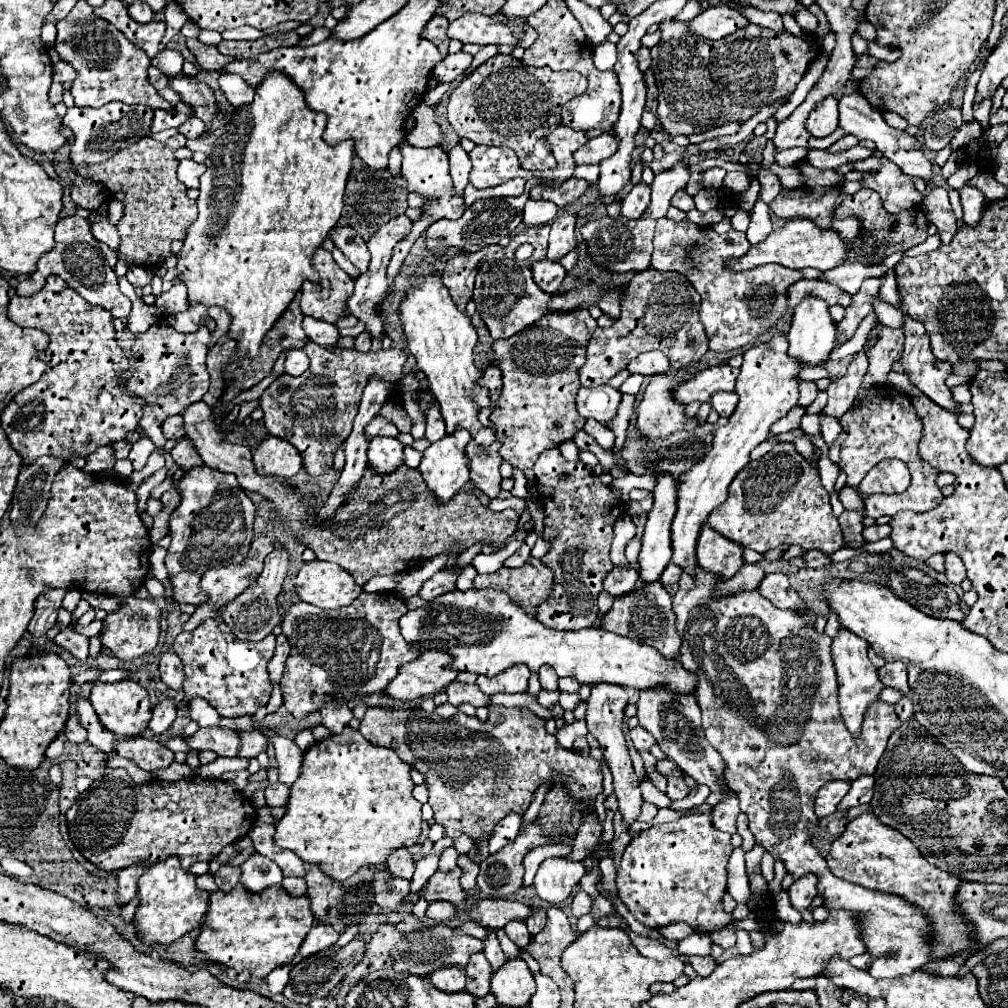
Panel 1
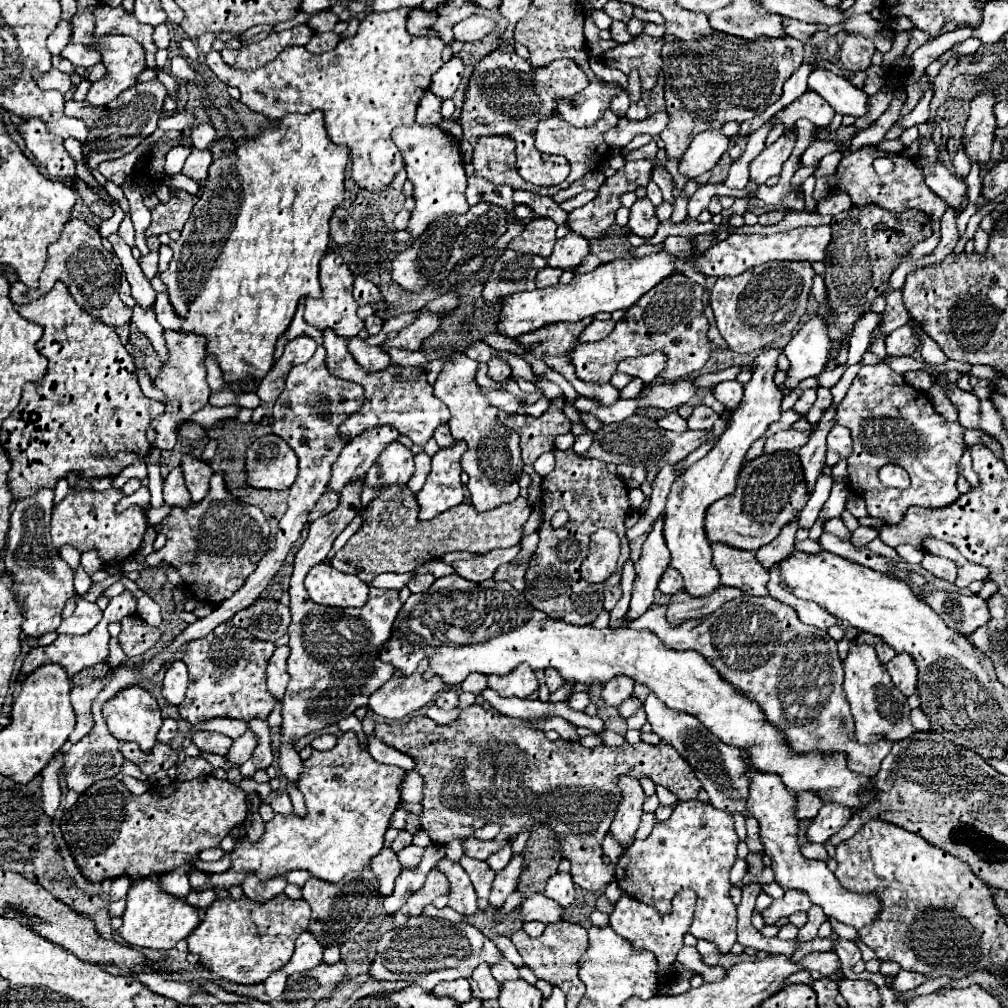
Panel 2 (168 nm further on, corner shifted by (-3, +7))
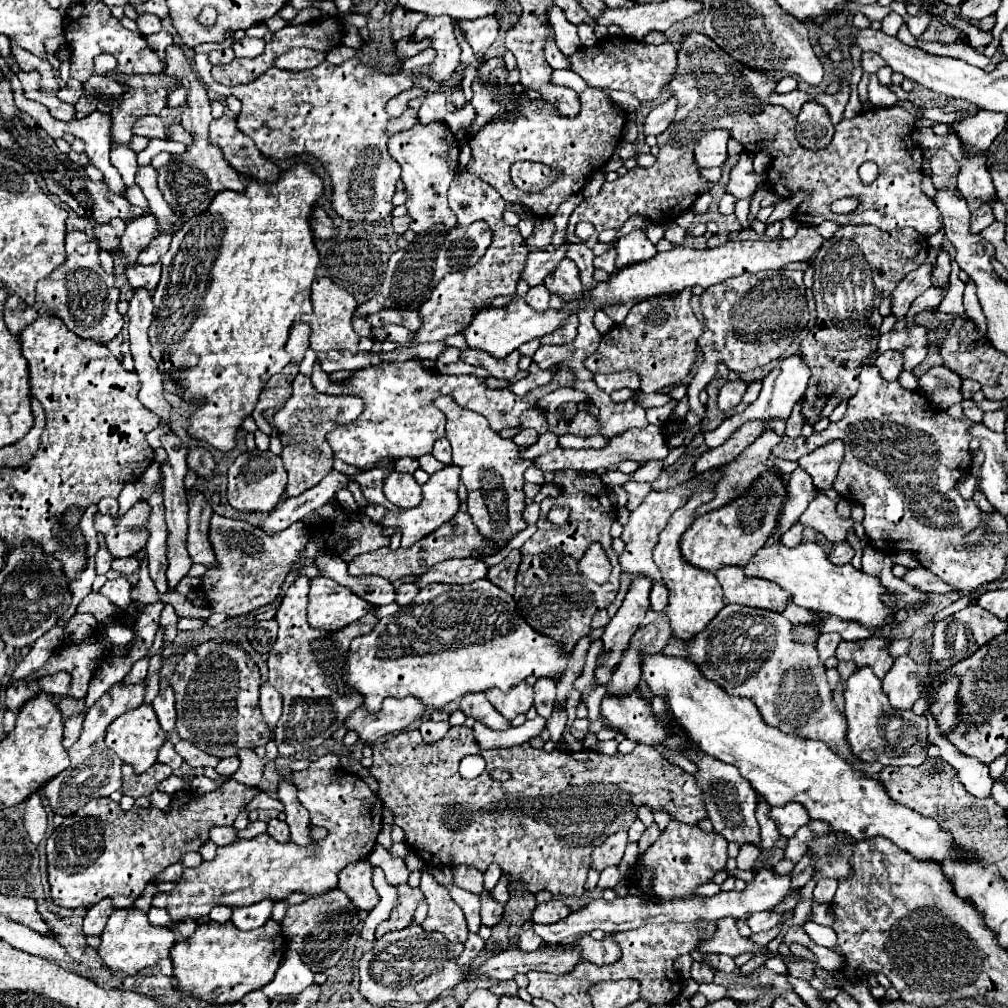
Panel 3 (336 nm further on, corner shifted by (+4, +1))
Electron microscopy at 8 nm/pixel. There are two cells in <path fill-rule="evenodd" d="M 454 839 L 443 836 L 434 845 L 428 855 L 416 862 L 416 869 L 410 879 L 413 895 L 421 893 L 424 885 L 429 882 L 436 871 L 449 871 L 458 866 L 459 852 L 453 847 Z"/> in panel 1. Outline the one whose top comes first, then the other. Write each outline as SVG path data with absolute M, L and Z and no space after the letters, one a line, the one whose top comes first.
M443 836L439 841L434 842L434 845L428 855L416 862L416 869L413 877L410 879L411 892L413 895L421 893L424 885L429 882L436 871L438 871L438 863L443 851L452 846L454 839L451 837Z
M453 846L445 849L439 860L438 870L446 872L458 866L459 855L459 852Z

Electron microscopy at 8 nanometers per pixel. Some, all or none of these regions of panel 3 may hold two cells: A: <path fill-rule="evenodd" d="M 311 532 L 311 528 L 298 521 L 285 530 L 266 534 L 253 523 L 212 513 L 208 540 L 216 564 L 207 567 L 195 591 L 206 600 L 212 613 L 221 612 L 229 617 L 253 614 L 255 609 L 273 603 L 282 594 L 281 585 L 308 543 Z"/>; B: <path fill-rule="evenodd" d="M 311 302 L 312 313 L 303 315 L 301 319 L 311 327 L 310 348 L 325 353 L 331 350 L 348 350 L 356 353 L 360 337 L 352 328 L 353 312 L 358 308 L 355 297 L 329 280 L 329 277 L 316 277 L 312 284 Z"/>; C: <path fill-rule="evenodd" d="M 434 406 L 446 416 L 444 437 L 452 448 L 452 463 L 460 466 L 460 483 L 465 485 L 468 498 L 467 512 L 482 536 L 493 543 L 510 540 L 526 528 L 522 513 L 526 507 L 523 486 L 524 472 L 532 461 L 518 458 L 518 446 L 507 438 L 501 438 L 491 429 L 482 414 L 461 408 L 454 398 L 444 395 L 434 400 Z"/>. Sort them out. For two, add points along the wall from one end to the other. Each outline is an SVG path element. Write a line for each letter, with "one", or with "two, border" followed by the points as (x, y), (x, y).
A: one
B: one
C: one

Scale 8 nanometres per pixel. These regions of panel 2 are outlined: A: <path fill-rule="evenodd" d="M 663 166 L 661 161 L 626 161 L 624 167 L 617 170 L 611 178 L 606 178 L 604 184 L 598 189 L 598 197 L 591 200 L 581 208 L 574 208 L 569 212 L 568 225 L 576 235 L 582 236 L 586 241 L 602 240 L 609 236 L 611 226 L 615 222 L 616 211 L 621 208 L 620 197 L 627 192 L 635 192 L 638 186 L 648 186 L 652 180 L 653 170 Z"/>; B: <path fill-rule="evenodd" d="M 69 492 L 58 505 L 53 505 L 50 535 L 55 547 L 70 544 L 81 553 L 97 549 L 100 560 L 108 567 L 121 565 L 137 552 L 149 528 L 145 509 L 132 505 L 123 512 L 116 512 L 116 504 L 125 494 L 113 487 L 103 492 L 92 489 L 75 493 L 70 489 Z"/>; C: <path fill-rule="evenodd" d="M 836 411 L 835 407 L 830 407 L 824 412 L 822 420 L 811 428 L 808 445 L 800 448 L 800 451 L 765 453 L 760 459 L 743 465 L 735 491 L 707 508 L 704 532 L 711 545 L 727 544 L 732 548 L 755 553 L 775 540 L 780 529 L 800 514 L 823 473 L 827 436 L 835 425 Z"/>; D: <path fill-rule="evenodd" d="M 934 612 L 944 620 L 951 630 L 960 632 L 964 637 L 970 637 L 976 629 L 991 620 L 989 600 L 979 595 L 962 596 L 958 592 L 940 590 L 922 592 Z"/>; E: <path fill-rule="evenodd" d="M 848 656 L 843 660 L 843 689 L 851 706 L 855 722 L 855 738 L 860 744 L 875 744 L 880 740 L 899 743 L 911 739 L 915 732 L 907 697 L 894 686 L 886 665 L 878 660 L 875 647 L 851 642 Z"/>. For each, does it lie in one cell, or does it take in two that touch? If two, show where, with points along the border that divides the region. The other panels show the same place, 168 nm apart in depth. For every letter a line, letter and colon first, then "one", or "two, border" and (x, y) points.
A: one
B: one
C: two, border (797, 452), (800, 470), (803, 473), (804, 486), (809, 494)
D: one
E: one

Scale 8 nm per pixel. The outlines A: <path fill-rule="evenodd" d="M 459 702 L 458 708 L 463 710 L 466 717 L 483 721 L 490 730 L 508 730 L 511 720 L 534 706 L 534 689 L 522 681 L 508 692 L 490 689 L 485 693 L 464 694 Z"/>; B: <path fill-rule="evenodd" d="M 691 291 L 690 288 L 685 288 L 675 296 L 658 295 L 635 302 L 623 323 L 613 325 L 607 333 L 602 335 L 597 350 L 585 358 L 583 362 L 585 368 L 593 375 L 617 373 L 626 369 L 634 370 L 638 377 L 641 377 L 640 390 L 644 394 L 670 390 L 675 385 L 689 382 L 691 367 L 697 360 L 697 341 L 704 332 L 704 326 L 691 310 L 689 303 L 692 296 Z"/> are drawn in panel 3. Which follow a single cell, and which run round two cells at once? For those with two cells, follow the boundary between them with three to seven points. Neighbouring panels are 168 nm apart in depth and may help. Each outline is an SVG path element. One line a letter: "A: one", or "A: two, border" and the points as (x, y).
A: two, border (485, 693), (486, 699), (510, 721)
B: one

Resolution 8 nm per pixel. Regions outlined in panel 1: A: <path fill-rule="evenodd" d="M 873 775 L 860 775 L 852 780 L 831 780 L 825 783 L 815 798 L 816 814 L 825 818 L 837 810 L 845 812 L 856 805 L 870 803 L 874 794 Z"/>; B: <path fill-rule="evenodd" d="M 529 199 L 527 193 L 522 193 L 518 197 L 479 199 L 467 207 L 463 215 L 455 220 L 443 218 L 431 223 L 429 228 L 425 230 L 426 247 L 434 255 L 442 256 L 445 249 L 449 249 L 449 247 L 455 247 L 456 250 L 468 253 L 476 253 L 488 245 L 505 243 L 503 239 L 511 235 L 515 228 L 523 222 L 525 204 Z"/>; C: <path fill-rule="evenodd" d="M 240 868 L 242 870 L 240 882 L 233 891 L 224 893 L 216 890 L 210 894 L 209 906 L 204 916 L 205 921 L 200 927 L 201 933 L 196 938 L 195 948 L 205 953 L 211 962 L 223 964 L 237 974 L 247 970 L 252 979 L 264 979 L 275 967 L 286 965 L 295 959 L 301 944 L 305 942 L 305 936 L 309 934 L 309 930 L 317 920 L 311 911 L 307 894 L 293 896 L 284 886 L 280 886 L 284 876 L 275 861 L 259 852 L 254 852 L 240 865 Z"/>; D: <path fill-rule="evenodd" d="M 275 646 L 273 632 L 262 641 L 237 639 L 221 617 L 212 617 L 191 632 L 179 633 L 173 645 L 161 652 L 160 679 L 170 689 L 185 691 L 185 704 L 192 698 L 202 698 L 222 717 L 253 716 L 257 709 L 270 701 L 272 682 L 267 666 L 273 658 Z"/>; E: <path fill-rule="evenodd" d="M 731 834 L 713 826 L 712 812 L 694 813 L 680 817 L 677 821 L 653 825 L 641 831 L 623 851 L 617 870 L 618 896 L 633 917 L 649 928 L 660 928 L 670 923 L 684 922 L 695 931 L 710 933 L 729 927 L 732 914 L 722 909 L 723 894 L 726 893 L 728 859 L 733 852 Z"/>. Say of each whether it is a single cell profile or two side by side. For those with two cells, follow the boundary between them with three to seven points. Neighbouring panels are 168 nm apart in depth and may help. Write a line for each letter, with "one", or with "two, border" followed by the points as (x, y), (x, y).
A: two, border (851, 782), (847, 792), (837, 805), (838, 809)
B: one
C: two, border (240, 881), (246, 888), (255, 893), (258, 893), (267, 886), (279, 885)
D: two, border (172, 645), (174, 652), (182, 663), (182, 688)
E: one

